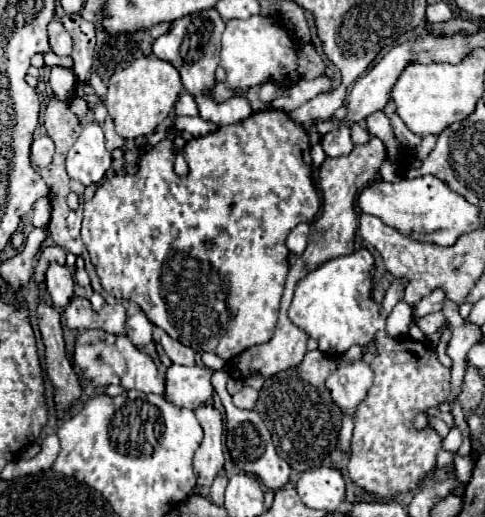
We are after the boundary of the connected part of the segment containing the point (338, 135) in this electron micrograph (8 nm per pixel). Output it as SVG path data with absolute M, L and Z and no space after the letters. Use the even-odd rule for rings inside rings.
M341 125L337 131L327 133L321 139L321 145L323 145L323 151L327 153L327 157L343 157L343 155L351 153L353 141L351 141L351 135L349 135L349 127Z

